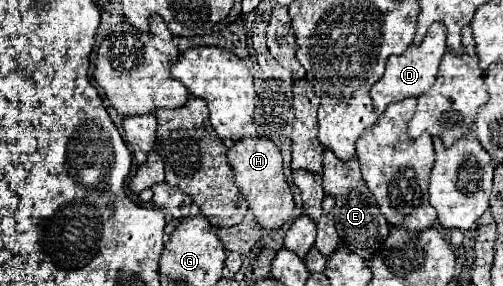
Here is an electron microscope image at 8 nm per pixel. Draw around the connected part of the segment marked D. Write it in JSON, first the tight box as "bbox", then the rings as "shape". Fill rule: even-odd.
{"bbox":[371,22,447,114],"shape":[[[437,22],[437,24],[431,24],[431,28],[427,30],[427,38],[421,44],[411,44],[403,54],[389,58],[383,78],[371,88],[371,98],[375,102],[375,112],[383,114],[383,110],[391,102],[399,102],[399,100],[405,100],[405,98],[425,94],[425,90],[429,90],[433,86],[435,78],[437,78],[437,68],[441,64],[441,58],[443,58],[445,50],[447,50],[445,26]]]}

